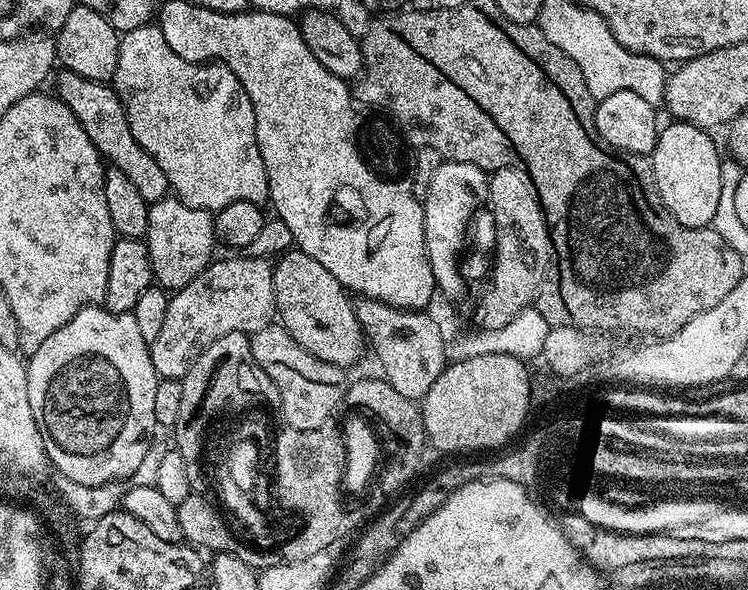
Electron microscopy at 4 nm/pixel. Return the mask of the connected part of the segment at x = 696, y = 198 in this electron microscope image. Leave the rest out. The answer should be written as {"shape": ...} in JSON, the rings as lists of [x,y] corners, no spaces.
{"shape":[[[669,123],[657,131],[656,145],[650,153],[656,189],[666,210],[670,210],[682,226],[709,227],[718,210],[718,198],[722,198],[722,157],[705,129],[685,123]]]}

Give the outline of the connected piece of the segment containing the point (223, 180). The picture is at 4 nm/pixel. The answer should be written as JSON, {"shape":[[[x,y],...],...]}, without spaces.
{"shape":[[[149,22],[121,35],[118,66],[110,83],[124,104],[138,146],[158,162],[162,174],[166,174],[169,189],[183,204],[215,214],[222,206],[230,206],[230,202],[245,200],[263,205],[268,200],[266,166],[256,141],[254,106],[234,70],[222,62],[195,64],[178,58],[166,38],[162,38],[160,27]]]}

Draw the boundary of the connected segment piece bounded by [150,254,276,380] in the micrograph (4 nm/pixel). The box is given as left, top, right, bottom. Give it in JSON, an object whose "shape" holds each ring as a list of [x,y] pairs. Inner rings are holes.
{"shape":[[[232,254],[229,260],[213,259],[185,288],[171,293],[162,331],[150,346],[154,370],[161,380],[180,380],[210,342],[222,334],[253,333],[273,323],[276,299],[271,259]]]}

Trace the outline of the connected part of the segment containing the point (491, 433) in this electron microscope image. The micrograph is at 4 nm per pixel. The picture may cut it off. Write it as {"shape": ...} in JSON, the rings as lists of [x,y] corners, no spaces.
{"shape":[[[482,354],[478,358],[449,363],[438,382],[430,386],[420,404],[427,443],[431,447],[433,444],[440,452],[472,452],[475,448],[502,447],[516,431],[519,433],[525,427],[530,416],[527,410],[530,389],[527,388],[524,378],[524,372],[528,367],[525,361],[510,354]]]}

